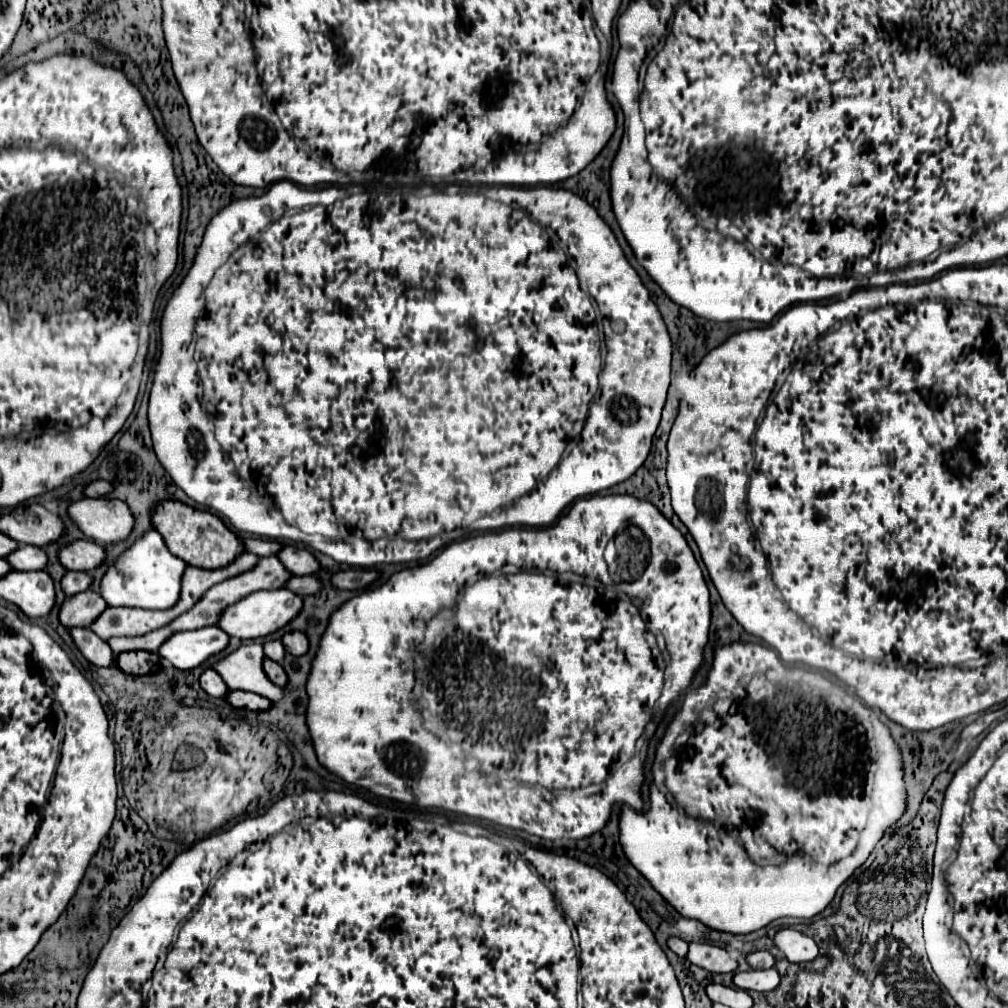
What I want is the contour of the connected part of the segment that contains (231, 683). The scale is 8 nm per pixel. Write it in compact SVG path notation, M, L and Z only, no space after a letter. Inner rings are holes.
M248 643L240 645L236 651L220 657L212 669L224 679L228 689L240 689L258 693L270 701L278 701L282 697L282 687L270 683L270 679L262 671L262 645Z

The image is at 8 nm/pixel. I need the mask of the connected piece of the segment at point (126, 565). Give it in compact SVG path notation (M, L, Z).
M150 529L142 537L138 537L128 551L118 555L112 565L108 565L104 577L100 579L100 595L102 599L106 599L108 605L116 605L116 607L122 605L122 607L142 607L142 609L168 609L178 601L180 577L182 577L184 567L186 563L174 557L162 543L162 537L154 529Z

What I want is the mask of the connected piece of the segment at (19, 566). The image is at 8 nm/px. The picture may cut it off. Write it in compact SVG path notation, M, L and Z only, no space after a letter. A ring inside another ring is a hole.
M20 545L14 555L6 555L6 561L16 571L34 571L46 567L46 553L34 545Z

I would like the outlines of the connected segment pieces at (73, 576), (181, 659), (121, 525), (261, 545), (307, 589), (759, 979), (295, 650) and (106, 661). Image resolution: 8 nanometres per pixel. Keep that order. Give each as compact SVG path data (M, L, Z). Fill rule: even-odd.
M66 571L66 575L60 581L60 587L66 595L74 595L78 591L86 591L90 581L90 575L84 571Z
M202 627L198 631L174 633L158 647L158 657L168 659L178 669L194 669L210 655L228 645L228 635L218 627Z
M80 499L68 505L68 517L74 525L98 543L118 543L130 535L134 519L126 503L118 499Z
M254 537L242 539L242 543L244 543L244 549L246 549L246 551L254 551L254 555L276 555L276 551L282 549L282 545L276 543L276 541L254 539Z
M306 575L306 577L290 577L284 587L294 591L296 595L312 595L312 593L320 591L322 585L314 575Z
M772 967L772 969L764 969L764 971L754 971L754 969L748 969L744 973L736 973L734 975L734 985L740 987L740 989L746 989L746 991L772 991L776 989L780 983L780 975L778 971Z
M298 631L284 633L282 635L282 645L292 655L304 655L308 651L308 639L306 639L304 633L298 633Z
M70 629L70 637L74 639L76 647L80 649L80 653L94 665L98 667L110 667L114 665L114 653L108 647L108 643L104 639L100 639L98 635L94 635L90 629Z

